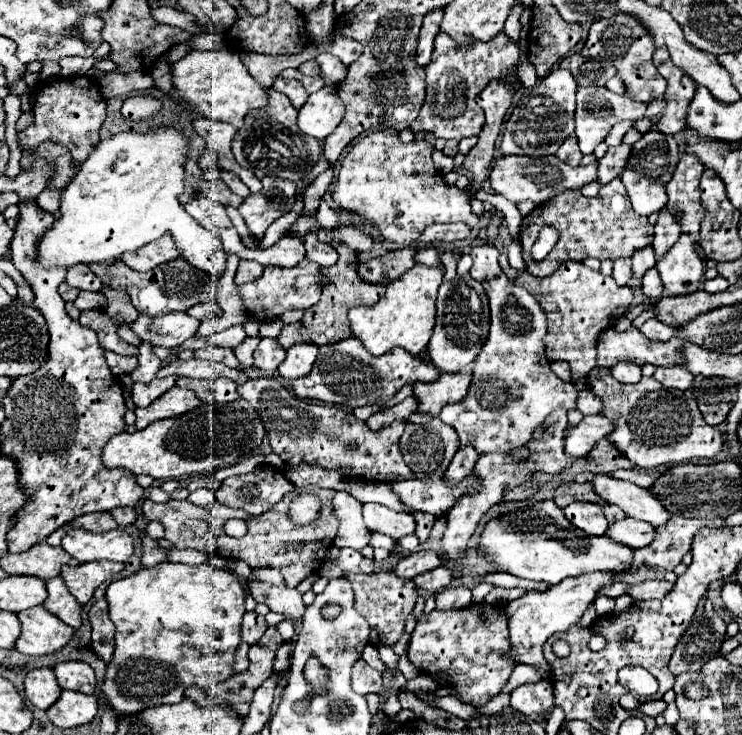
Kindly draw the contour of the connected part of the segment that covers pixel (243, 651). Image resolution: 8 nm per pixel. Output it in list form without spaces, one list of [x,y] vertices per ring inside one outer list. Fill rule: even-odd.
[[[241,644],[239,646],[239,650],[237,650],[237,654],[235,654],[235,670],[239,670],[239,672],[243,672],[243,670],[247,670],[249,668],[249,658],[247,658],[247,652],[249,652],[249,644]]]

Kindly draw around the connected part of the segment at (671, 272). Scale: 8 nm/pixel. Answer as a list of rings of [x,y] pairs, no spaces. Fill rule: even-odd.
[[[681,234],[679,240],[657,260],[667,296],[687,296],[699,290],[705,272],[703,258],[695,252],[695,238]]]

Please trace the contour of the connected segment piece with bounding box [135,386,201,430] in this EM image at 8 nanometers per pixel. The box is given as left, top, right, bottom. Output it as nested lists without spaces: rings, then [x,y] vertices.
[[[173,386],[169,392],[165,392],[161,398],[157,398],[151,406],[135,410],[135,416],[137,416],[135,426],[137,426],[137,430],[141,430],[141,428],[149,426],[151,422],[181,416],[181,414],[197,408],[199,404],[201,404],[201,400],[191,390]]]

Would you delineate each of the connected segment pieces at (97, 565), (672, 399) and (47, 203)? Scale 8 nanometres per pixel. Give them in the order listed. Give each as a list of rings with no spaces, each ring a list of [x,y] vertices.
[[[97,560],[97,562],[79,564],[79,566],[65,566],[61,570],[61,578],[65,580],[65,586],[77,598],[77,602],[87,604],[91,600],[93,592],[103,582],[113,580],[121,570],[125,570],[125,564],[117,564],[117,562],[109,562],[109,560]]]
[[[596,366],[588,376],[589,389],[596,396],[603,400],[603,416],[607,416],[615,424],[615,432],[609,434],[609,440],[637,466],[651,470],[661,464],[681,464],[689,462],[691,458],[715,458],[723,446],[725,446],[725,436],[709,426],[703,420],[703,414],[697,408],[697,402],[687,398],[681,390],[669,390],[661,386],[653,378],[643,378],[639,384],[623,384],[617,381],[611,374],[609,368]]]
[[[47,188],[37,196],[37,204],[45,212],[53,212],[53,214],[59,210],[59,200],[61,200],[61,190],[57,188]]]

